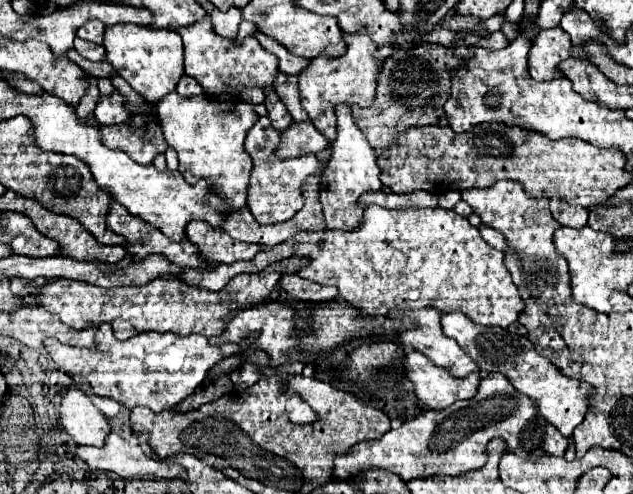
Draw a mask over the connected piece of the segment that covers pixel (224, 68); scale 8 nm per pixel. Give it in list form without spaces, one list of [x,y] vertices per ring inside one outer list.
[[[204,17],[198,23],[186,25],[176,31],[184,41],[184,69],[186,75],[198,79],[208,97],[232,95],[238,97],[246,87],[272,87],[274,77],[278,73],[278,57],[262,49],[262,45],[254,37],[246,37],[242,41],[232,41],[216,35],[212,31],[210,19]]]

